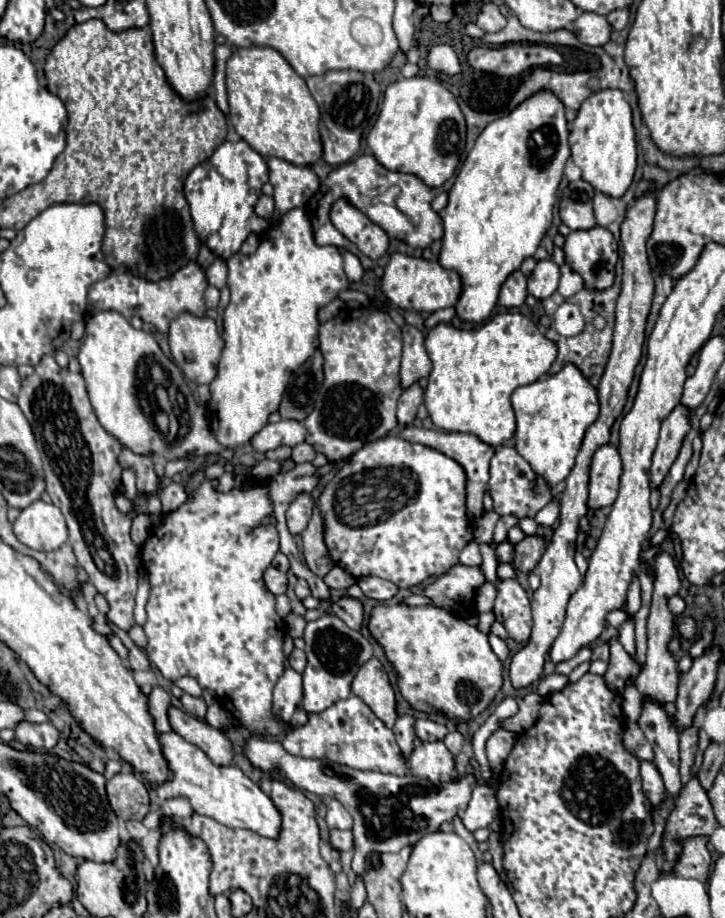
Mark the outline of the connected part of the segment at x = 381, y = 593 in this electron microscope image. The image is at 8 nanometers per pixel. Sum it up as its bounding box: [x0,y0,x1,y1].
[357,576,399,602]

